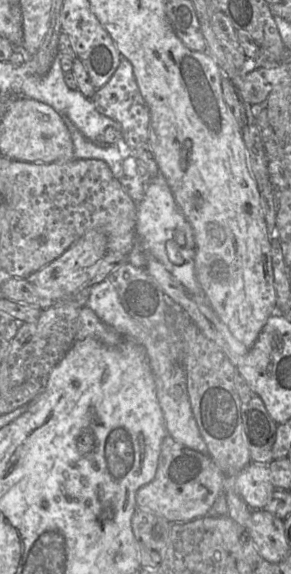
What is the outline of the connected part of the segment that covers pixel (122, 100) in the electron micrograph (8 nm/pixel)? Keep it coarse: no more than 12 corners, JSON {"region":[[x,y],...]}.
{"region":[[129,60],[91,100],[121,124],[125,148],[148,142],[150,110]]}

